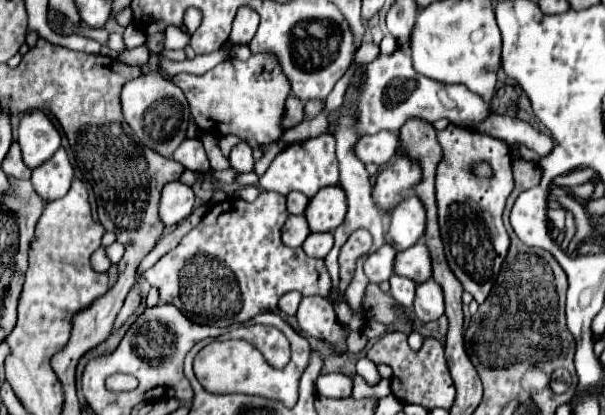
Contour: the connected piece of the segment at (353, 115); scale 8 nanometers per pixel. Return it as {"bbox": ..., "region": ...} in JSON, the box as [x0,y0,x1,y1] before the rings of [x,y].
{"bbox":[325,106,385,288],"region":[[[349,106],[347,110],[341,110],[339,120],[337,120],[337,130],[335,130],[335,134],[333,134],[335,140],[337,140],[337,160],[339,160],[339,174],[341,174],[339,186],[343,188],[343,192],[345,192],[345,196],[347,196],[347,206],[349,206],[343,224],[341,224],[339,228],[335,228],[335,232],[333,232],[335,246],[333,246],[331,252],[325,256],[325,266],[327,266],[327,270],[329,270],[331,278],[333,278],[333,286],[335,286],[335,288],[339,286],[339,264],[337,264],[337,256],[339,256],[341,246],[345,244],[345,240],[349,238],[349,234],[351,234],[353,230],[365,228],[365,230],[369,230],[369,232],[373,234],[373,246],[371,246],[373,252],[375,252],[377,248],[381,248],[383,242],[385,242],[385,234],[383,234],[383,214],[385,214],[385,210],[381,210],[381,208],[375,204],[375,200],[373,200],[373,196],[371,196],[371,178],[369,178],[369,172],[367,172],[365,164],[363,164],[363,162],[357,158],[357,154],[355,154],[355,144],[357,144],[359,138],[361,138],[361,134],[357,132],[355,124],[357,124],[357,110],[355,110],[353,106]]]}

